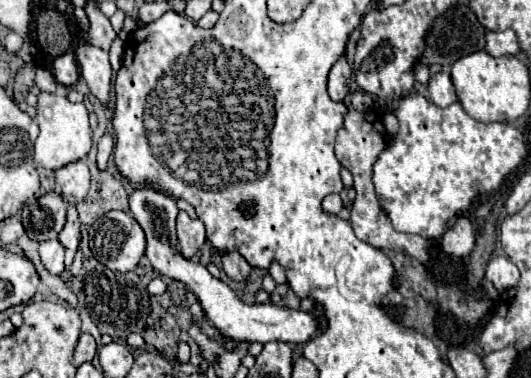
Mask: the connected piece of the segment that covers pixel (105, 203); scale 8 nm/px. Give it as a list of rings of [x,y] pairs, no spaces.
[[[100,118],[98,128],[94,130],[94,146],[88,152],[88,168],[92,172],[92,186],[84,202],[76,204],[80,214],[80,222],[90,226],[96,218],[104,216],[110,210],[128,210],[128,194],[116,174],[108,174],[106,170],[96,168],[96,144],[106,130],[106,120]]]

